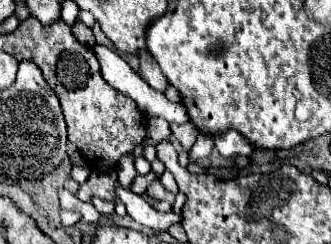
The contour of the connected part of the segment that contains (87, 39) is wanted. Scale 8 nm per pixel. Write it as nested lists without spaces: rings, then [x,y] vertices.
[[[77,21],[73,26],[71,26],[71,30],[80,43],[91,48],[96,45],[92,30],[82,22]]]

